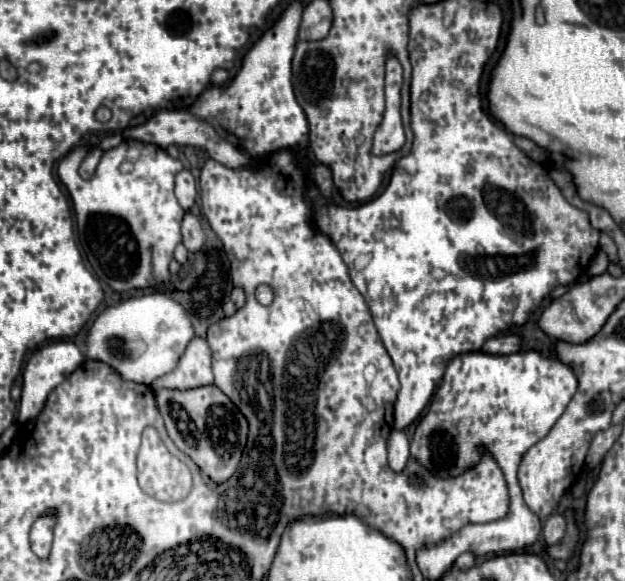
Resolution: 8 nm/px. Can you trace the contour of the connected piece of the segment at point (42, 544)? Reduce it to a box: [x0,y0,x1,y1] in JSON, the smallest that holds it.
[31,509,55,557]

